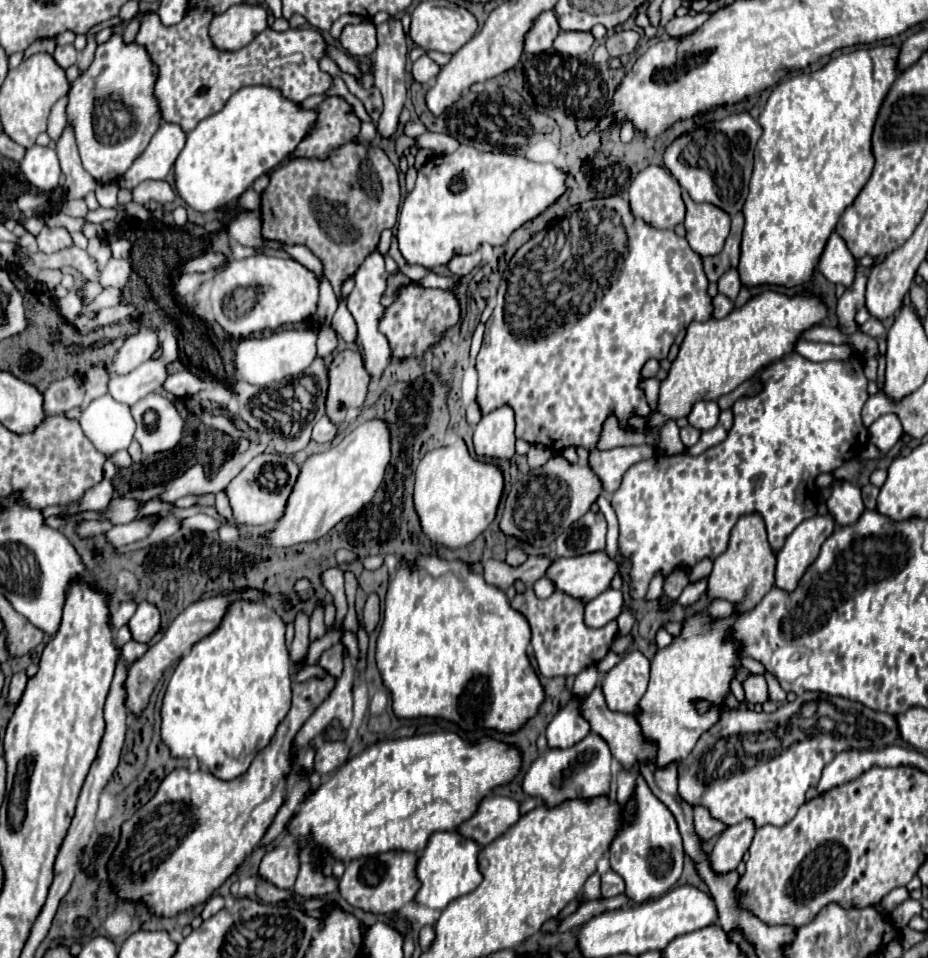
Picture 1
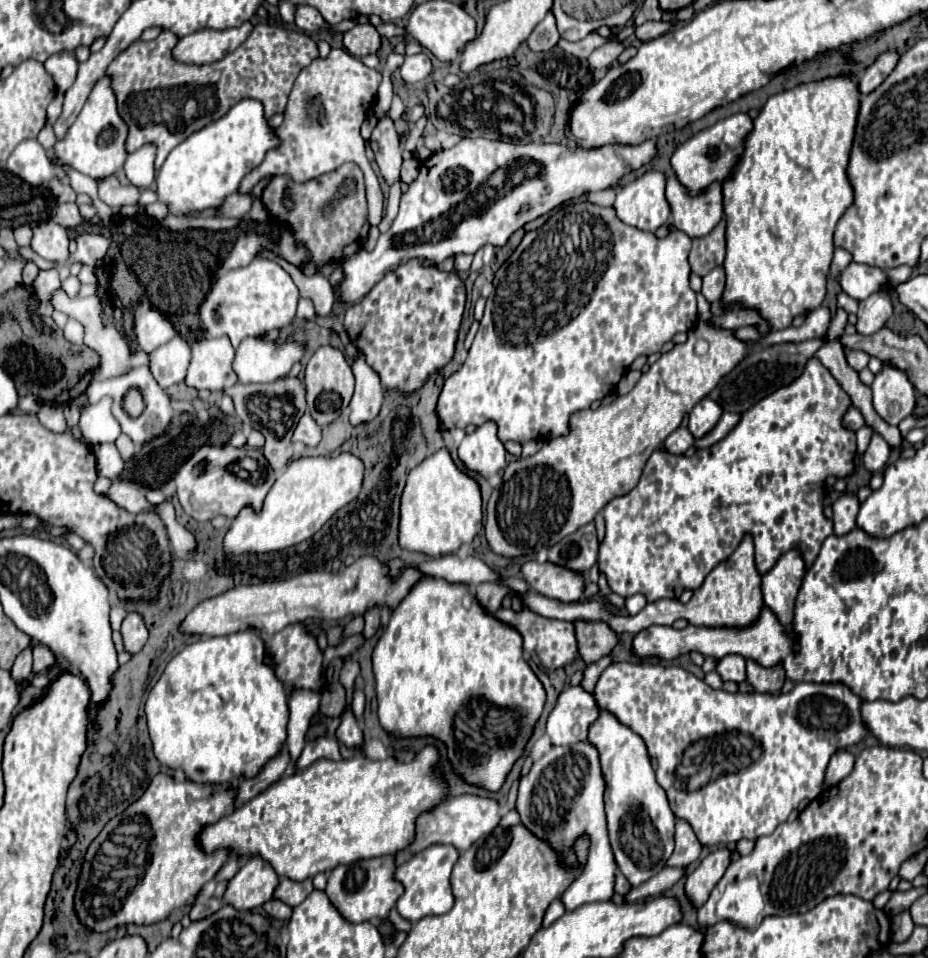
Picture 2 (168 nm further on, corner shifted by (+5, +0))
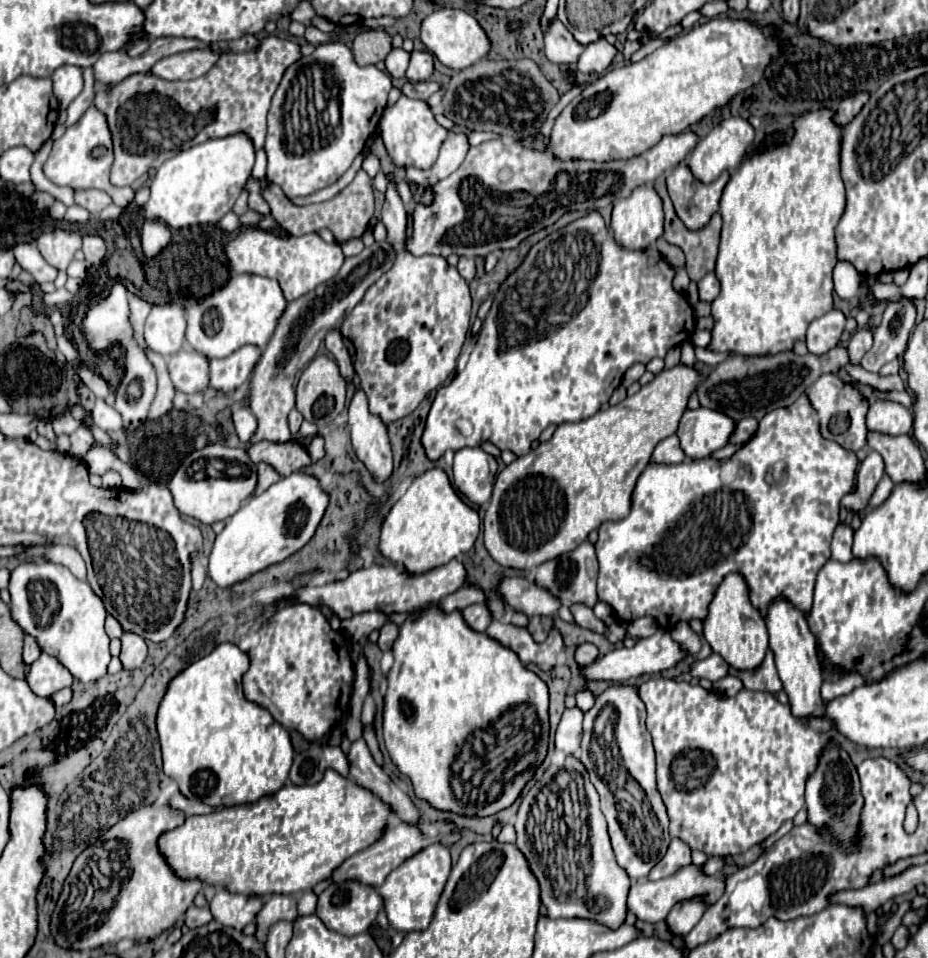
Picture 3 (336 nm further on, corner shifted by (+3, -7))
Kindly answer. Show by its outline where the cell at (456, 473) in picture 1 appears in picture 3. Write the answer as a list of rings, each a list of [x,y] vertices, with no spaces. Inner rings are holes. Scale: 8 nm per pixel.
[[[439,467],[435,469],[429,469],[425,471],[423,475],[419,475],[411,487],[407,489],[407,493],[391,507],[389,515],[385,517],[383,521],[383,529],[381,529],[381,543],[379,543],[379,549],[381,553],[393,561],[393,563],[403,563],[405,569],[409,573],[425,573],[429,569],[435,569],[435,567],[441,567],[445,563],[449,563],[451,559],[455,559],[459,553],[467,553],[477,535],[481,531],[481,519],[477,515],[475,509],[471,509],[453,489],[447,473]]]

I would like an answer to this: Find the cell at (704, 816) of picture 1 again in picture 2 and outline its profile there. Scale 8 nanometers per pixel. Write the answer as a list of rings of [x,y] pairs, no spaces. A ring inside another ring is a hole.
[[[685,820],[675,822],[675,850],[667,866],[689,866],[701,854],[701,844]]]

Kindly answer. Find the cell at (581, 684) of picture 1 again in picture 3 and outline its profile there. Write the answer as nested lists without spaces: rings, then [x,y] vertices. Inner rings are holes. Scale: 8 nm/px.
[[[579,707],[565,709],[559,727],[555,731],[555,747],[563,753],[577,753],[581,747],[581,723],[583,711]]]

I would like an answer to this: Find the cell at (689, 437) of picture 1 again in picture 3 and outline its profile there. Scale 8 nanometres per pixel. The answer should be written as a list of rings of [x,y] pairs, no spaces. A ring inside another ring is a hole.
[[[671,435],[659,441],[659,445],[653,451],[653,461],[655,463],[683,463],[685,461],[685,453],[681,451],[677,435]]]

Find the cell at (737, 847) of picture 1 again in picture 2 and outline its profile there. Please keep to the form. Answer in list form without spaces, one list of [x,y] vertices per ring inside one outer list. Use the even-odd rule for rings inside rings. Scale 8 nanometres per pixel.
[[[721,848],[717,852],[711,852],[697,870],[691,872],[691,876],[687,876],[685,880],[685,894],[691,900],[691,904],[699,910],[705,902],[707,896],[711,894],[711,890],[715,888],[715,884],[721,880],[725,868],[729,866],[731,854],[729,850]]]

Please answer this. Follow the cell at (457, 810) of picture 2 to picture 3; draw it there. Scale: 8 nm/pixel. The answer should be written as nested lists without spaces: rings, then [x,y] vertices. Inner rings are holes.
[[[393,815],[389,825],[391,825],[389,831],[385,831],[385,835],[373,847],[367,847],[365,851],[353,855],[353,859],[349,859],[349,863],[345,863],[345,867],[341,867],[341,871],[337,871],[337,875],[333,875],[333,879],[329,879],[325,883],[319,883],[313,891],[319,895],[331,881],[341,883],[341,881],[347,881],[347,879],[359,879],[361,883],[373,885],[373,887],[379,889],[381,883],[387,879],[387,875],[391,871],[395,871],[401,863],[405,863],[407,859],[411,859],[413,855],[417,855],[425,847],[429,847],[433,843],[441,843],[445,847],[451,847],[461,839],[461,829],[449,819],[443,819],[443,821],[423,821],[423,819],[419,819],[417,823],[405,823],[397,815]]]

